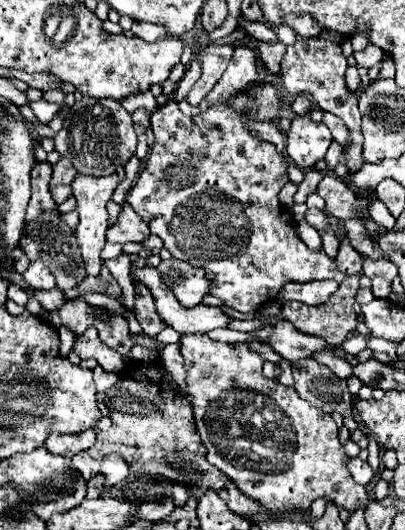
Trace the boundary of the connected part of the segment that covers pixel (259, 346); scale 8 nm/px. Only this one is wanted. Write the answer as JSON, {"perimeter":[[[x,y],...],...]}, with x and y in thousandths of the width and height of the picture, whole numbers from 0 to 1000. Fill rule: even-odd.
{"perimeter":[[[625,642],[625,645],[610,645],[615,649],[615,657],[625,657],[625,664],[635,664],[654,683],[679,683],[679,691],[689,691],[694,687],[694,672],[664,653],[664,649],[649,649],[649,645],[635,645],[635,642]]]}

